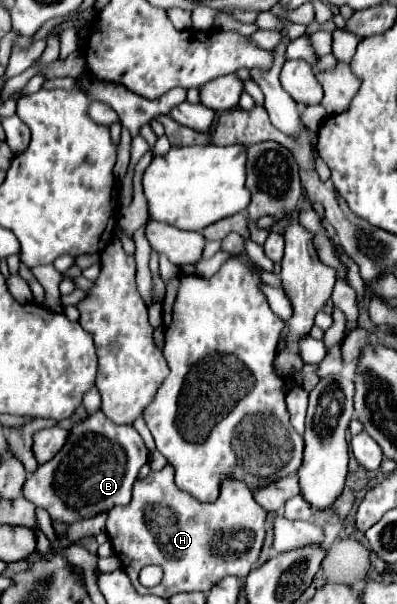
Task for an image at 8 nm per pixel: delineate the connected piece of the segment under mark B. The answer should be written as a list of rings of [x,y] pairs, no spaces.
[[[95,411],[69,431],[63,449],[51,461],[29,475],[23,485],[23,497],[45,509],[51,521],[71,525],[107,513],[113,507],[129,505],[133,483],[147,457],[149,451],[133,425],[115,425],[101,411]]]

